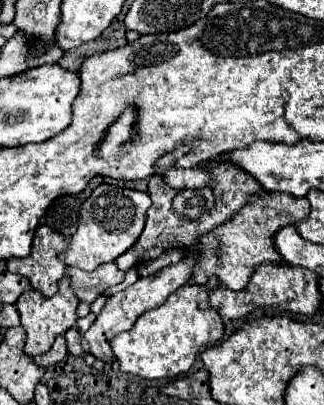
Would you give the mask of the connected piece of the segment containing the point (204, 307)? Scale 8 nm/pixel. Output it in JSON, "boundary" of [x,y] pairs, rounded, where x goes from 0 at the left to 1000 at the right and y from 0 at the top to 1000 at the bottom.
{"boundary":[[[660,684],[660,699],[642,704],[580,699],[556,709],[494,758],[438,773],[407,812],[358,827],[340,852],[370,911],[438,936],[531,936],[580,921],[611,867],[679,847],[691,827],[691,798],[642,743],[654,704],[673,709],[679,694]]]}

